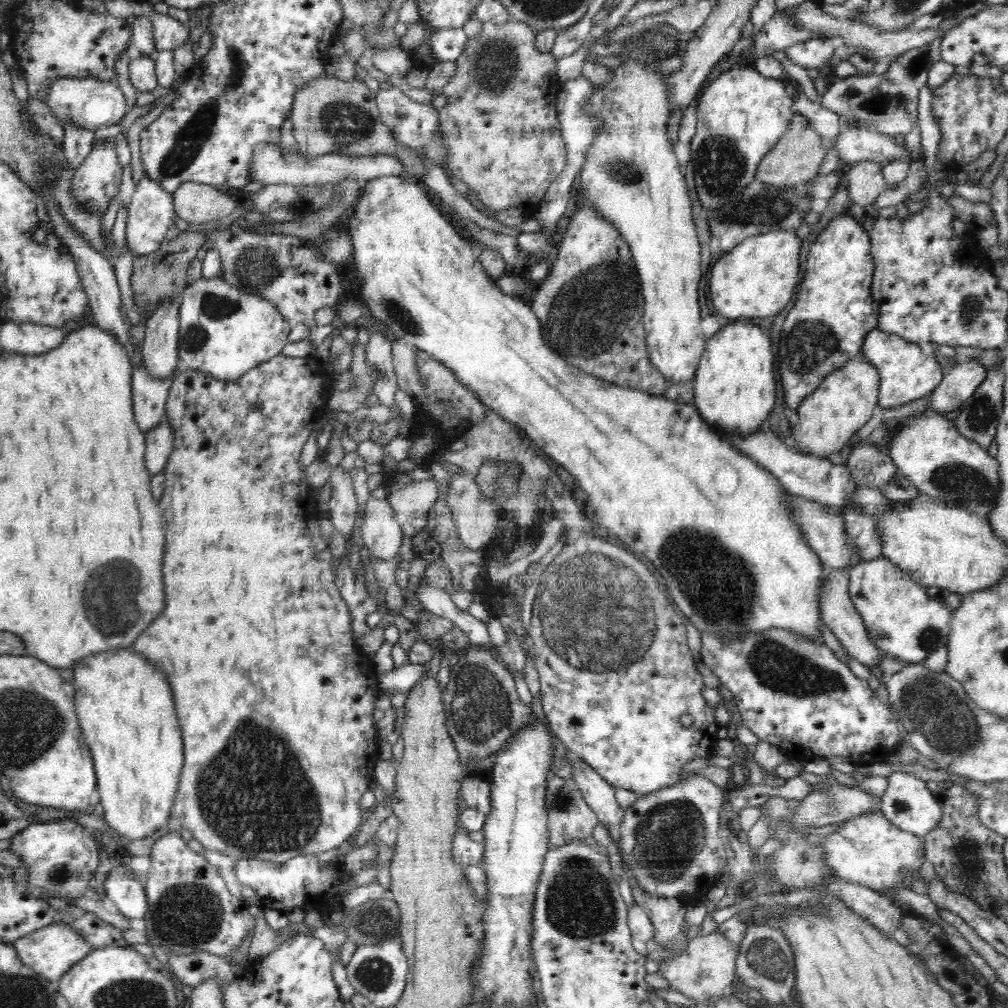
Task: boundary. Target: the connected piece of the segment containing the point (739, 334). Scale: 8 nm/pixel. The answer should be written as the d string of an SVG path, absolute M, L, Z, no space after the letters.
M742 320L730 322L730 324L728 324L725 328L722 328L720 332L718 332L712 339L708 339L706 342L703 356L701 357L694 378L693 405L699 410L702 420L705 420L712 429L722 435L725 440L728 440L730 444L750 437L753 433L756 433L761 428L762 424L766 422L766 418L769 416L768 414L770 414L770 411L774 408L774 400L776 400L776 376L774 376L773 368L774 353L772 353L770 346L770 336L766 336L766 334L762 332L762 326L752 326L750 321L748 321L748 324L744 324Z

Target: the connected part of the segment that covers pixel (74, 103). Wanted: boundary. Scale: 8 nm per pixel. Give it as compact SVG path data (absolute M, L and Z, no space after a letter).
M64 76L64 78L58 79L53 83L45 103L49 106L52 114L61 120L62 126L71 121L84 129L95 131L100 126L112 126L112 124L118 123L128 112L126 95L116 82L94 77Z

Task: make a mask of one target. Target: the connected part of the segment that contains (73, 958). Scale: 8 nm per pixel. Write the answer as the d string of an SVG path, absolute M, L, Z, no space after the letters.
M54 924L39 928L35 933L19 938L12 944L22 963L52 982L59 981L64 973L67 973L72 966L94 949L88 945L88 941L76 929L72 929L66 924Z

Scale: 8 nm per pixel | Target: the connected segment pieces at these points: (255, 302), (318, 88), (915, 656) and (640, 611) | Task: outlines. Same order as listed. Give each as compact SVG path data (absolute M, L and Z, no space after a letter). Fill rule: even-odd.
M202 275L193 285L186 286L180 298L179 366L184 370L207 373L216 380L236 380L256 366L279 356L293 327L282 319L282 314L276 311L272 303L260 296L232 288L221 275L214 278L204 278Z
M331 74L309 80L296 91L292 110L288 114L298 152L306 158L338 153L349 157L389 154L402 164L402 176L420 180L425 164L415 150L398 142L380 121L376 94L363 81L344 81Z
M878 557L851 567L849 595L862 617L868 635L882 654L909 663L921 663L940 646L947 646L953 614L941 599L926 593L927 587L911 580L890 559Z
M580 532L544 569L528 634L534 647L542 711L551 732L612 787L632 791L639 797L674 786L688 775L708 778L724 790L732 788L730 769L710 765L687 772L684 768L692 760L710 759L708 753L719 741L721 726L714 721L714 710L700 693L704 680L692 659L686 626L641 559L615 540ZM684 714L694 718L691 726L680 723Z

